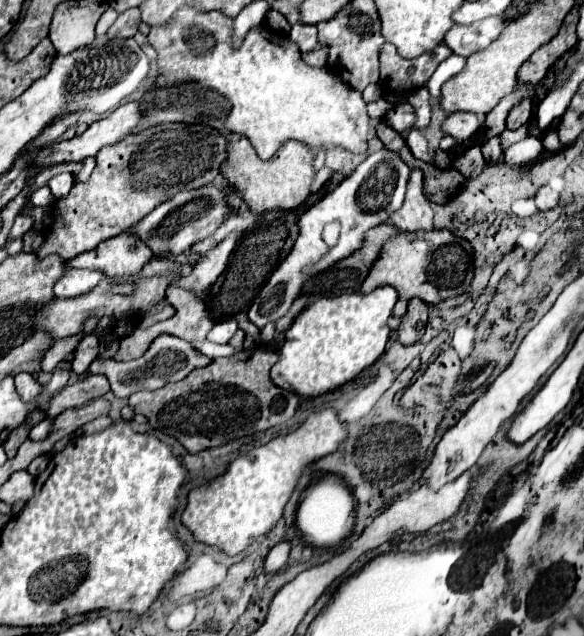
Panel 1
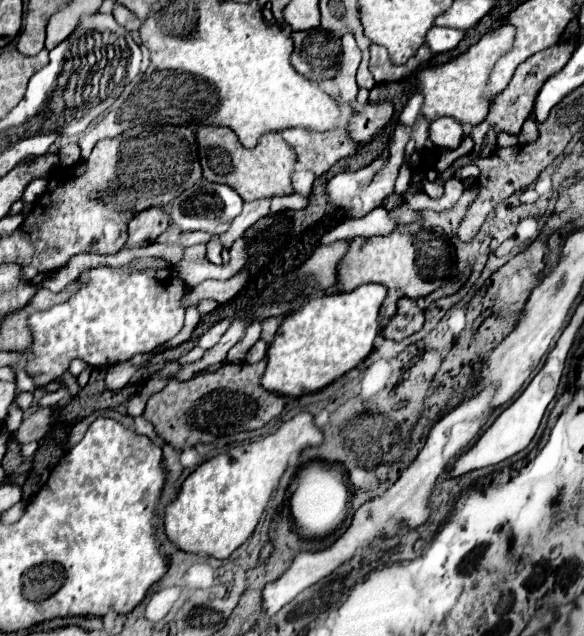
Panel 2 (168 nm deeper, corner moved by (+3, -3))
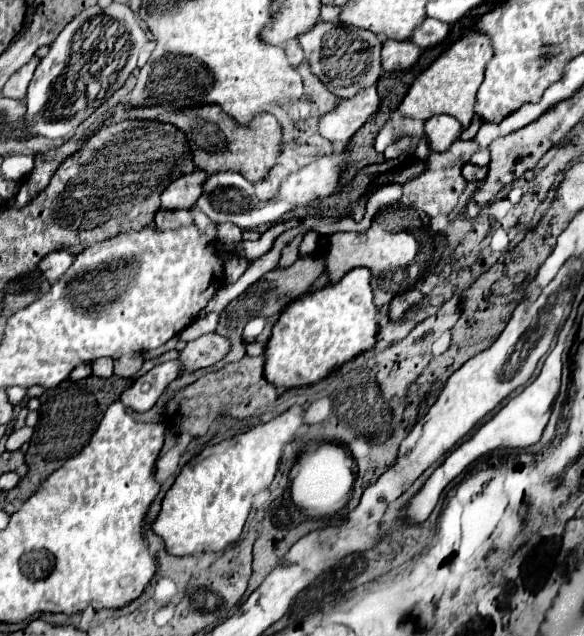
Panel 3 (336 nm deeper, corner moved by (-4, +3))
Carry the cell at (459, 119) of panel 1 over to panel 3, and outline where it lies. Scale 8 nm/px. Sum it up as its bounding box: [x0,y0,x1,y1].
[425,116,461,152]

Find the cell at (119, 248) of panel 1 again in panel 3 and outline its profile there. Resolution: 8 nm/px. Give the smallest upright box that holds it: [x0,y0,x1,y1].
[161,170,207,210]

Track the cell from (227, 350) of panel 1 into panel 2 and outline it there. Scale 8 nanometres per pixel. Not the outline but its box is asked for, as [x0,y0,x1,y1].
[24,268,186,386]

